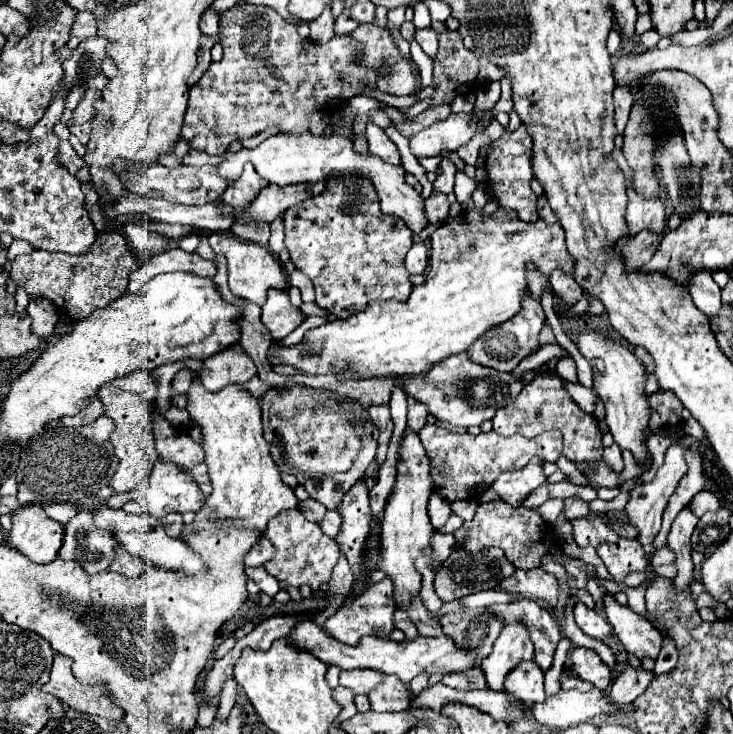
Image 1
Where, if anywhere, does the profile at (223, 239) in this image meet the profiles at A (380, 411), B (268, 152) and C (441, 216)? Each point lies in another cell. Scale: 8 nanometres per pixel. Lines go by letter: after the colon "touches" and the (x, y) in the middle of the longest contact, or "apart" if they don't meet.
A: apart
B: apart
C: apart

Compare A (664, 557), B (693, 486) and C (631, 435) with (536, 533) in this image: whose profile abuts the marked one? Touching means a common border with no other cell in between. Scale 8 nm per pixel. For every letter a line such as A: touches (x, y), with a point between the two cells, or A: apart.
A: apart
B: apart
C: apart

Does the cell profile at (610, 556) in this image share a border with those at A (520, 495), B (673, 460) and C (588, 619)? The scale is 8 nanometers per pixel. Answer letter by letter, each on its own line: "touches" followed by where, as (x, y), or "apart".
A: apart
B: touches (641, 548)
C: apart

